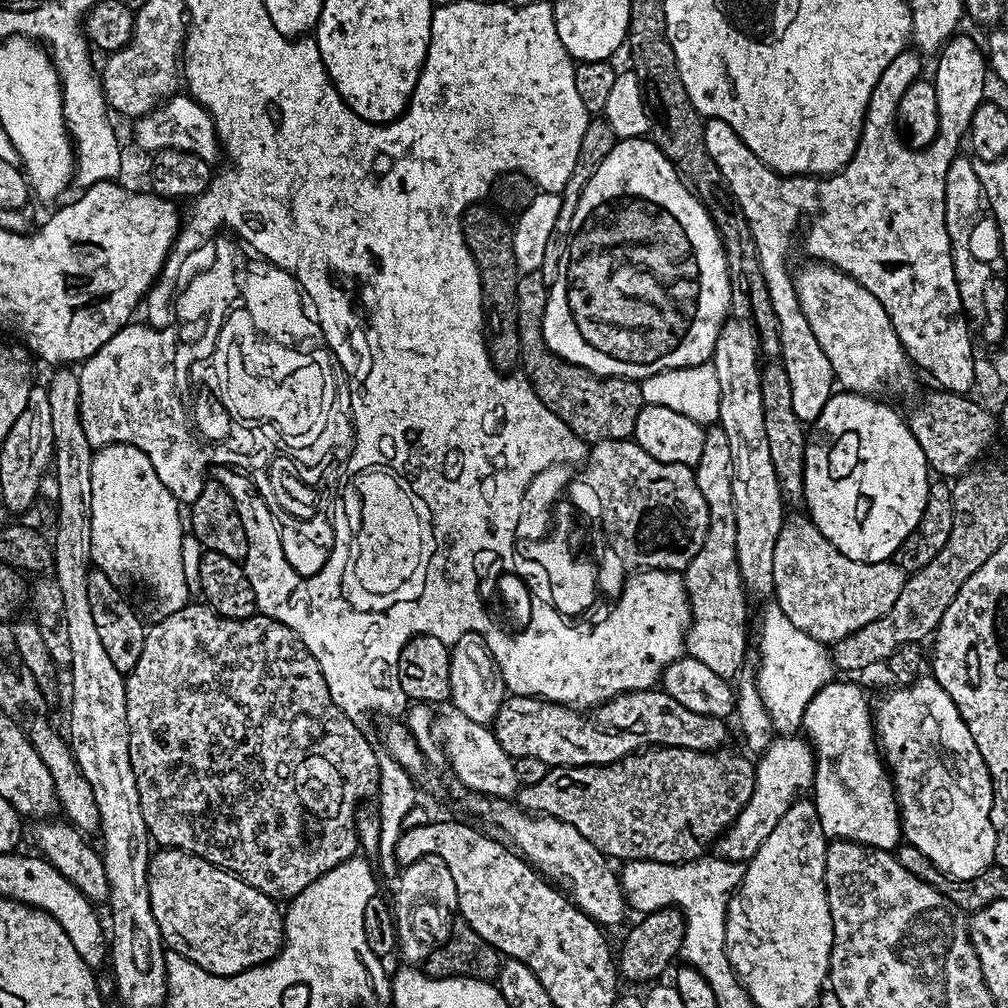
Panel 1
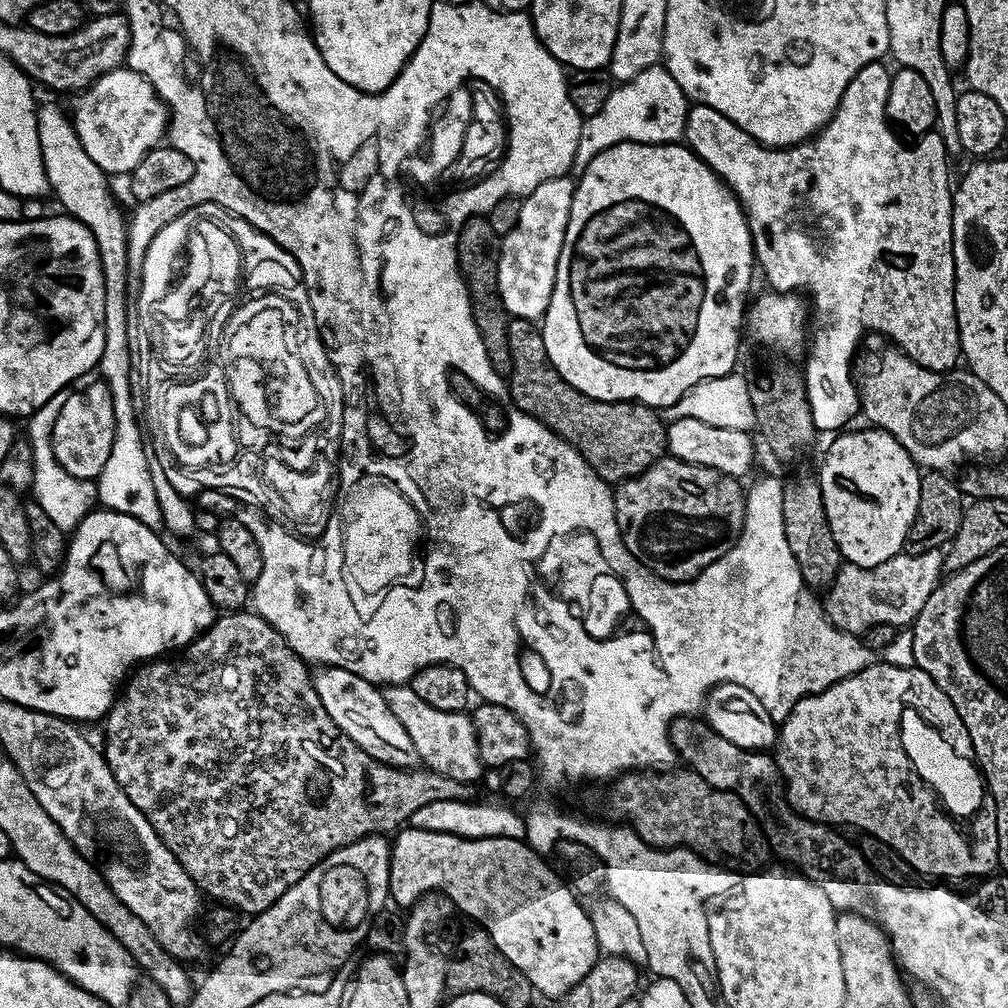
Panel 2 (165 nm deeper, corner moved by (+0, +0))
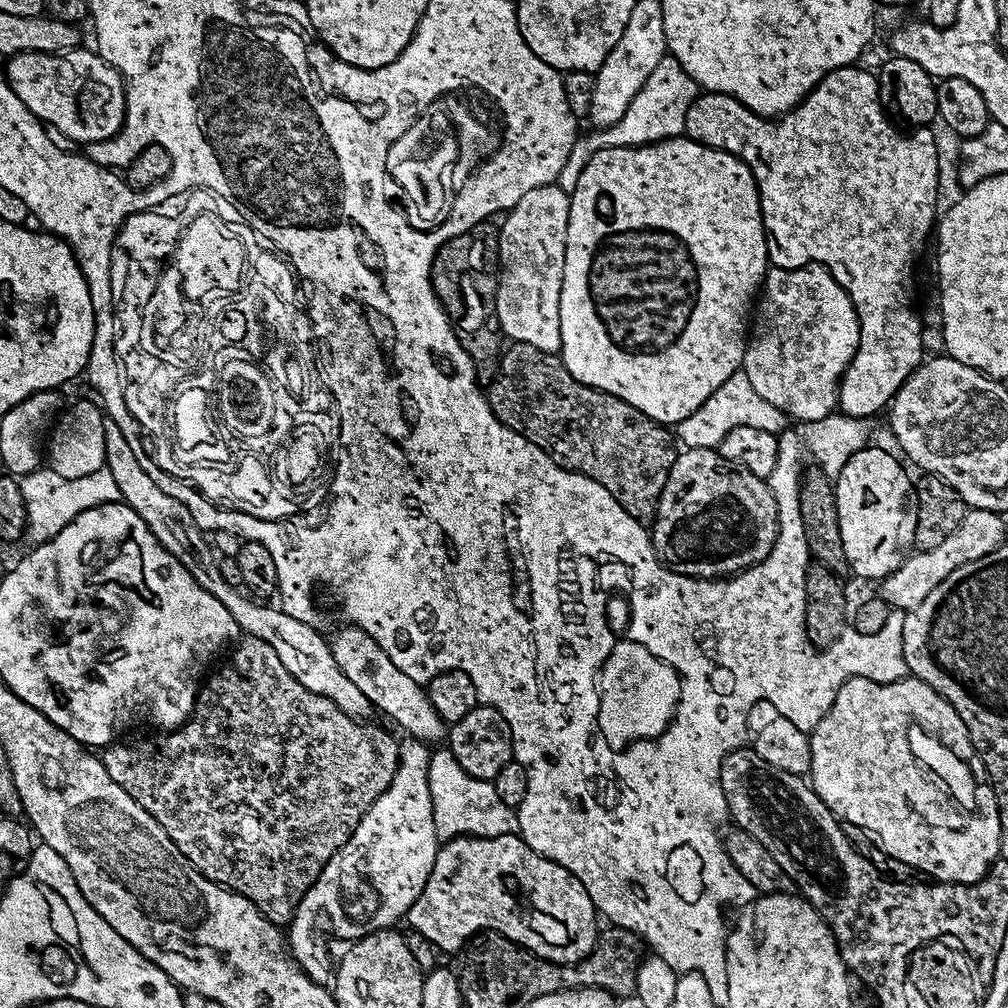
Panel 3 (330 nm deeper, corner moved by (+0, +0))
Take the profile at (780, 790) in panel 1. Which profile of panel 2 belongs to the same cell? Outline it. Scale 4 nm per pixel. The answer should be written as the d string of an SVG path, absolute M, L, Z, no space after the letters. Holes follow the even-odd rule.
M874 662L870 667L863 668L861 672L856 672L853 676L847 676L844 680L832 684L828 689L822 690L816 695L810 695L801 698L801 700L793 706L791 714L783 720L778 728L778 739L774 745L774 759L777 768L780 770L780 778L784 782L786 789L786 799L795 808L801 816L808 816L811 820L818 820L822 824L829 826L841 826L840 824L857 824L861 833L868 833L874 838L880 839L884 843L888 843L898 855L916 869L917 873L928 876L978 876L984 878L989 875L998 864L998 830L996 829L996 806L991 799L984 799L978 802L970 812L956 812L950 808L950 804L946 802L944 794L926 778L920 780L920 770L912 768L912 762L908 758L908 748L904 744L904 708L902 708L902 696L904 690L908 690L908 698L912 702L916 702L918 706L926 708L930 704L930 718L936 722L946 722L948 730L946 736L952 738L970 738L970 734L966 730L966 726L962 722L962 718L958 714L958 710L954 710L954 702L950 702L950 698L946 698L944 691L936 685L934 678L930 678L930 674L926 674L918 667L899 668L893 664L885 664L883 662Z

